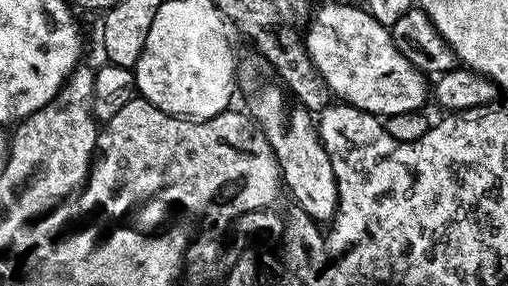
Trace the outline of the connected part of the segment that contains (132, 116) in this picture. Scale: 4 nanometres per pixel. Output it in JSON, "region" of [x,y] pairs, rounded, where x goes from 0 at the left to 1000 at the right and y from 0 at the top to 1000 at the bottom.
{"region":[[[268,332],[246,374],[236,374],[236,388],[228,388],[228,402],[220,402],[220,416],[207,423],[195,448],[193,514],[185,528],[185,573],[177,580],[177,619],[169,629],[169,664],[161,671],[163,706],[175,727],[179,717],[181,727],[195,731],[209,759],[242,759],[248,769],[242,776],[281,808],[309,804],[313,794],[325,790],[319,787],[325,773],[343,773],[348,759],[362,755],[364,745],[374,759],[447,759],[447,766],[459,766],[476,745],[494,745],[506,731],[537,720],[539,685],[545,682],[547,661],[551,675],[547,563],[541,556],[537,528],[531,524],[531,503],[496,434],[494,413],[482,392],[476,392],[478,399],[461,392],[447,388],[407,423],[376,423],[362,409],[331,402],[299,360],[291,360],[276,332]]]}

